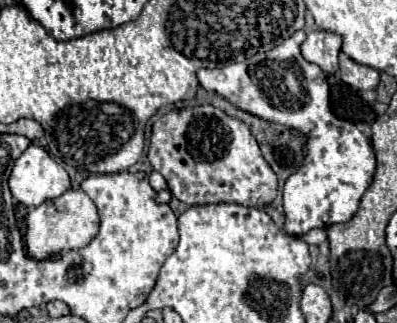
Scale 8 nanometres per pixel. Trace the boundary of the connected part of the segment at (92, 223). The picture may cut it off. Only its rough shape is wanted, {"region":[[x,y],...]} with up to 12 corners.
{"region":[[79,188],[29,208],[25,248],[35,260],[87,246],[99,232]]}

